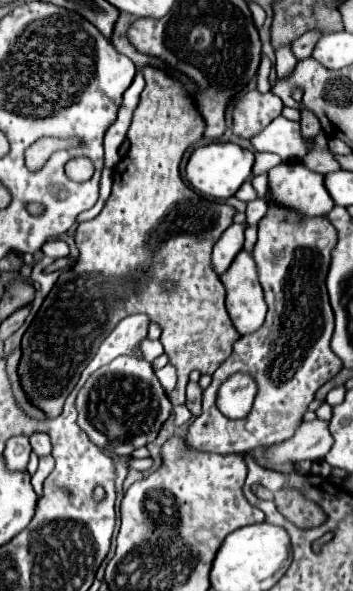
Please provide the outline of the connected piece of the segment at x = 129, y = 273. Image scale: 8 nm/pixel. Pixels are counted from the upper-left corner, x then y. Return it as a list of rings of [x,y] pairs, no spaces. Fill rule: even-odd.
[[[148,65],[142,67],[140,73],[142,73],[144,79],[146,79],[146,87],[144,87],[144,91],[142,91],[142,95],[140,95],[140,103],[138,103],[138,107],[136,107],[136,111],[134,111],[134,119],[132,119],[132,125],[130,125],[130,129],[128,129],[130,151],[128,151],[126,159],[122,159],[122,161],[114,167],[114,175],[112,175],[112,177],[114,177],[112,193],[110,193],[110,197],[108,197],[104,209],[102,209],[92,221],[80,223],[80,225],[76,227],[74,241],[76,241],[76,247],[78,247],[78,251],[80,251],[80,257],[78,257],[78,261],[74,263],[74,267],[70,267],[70,269],[66,269],[66,271],[60,273],[56,285],[54,285],[52,291],[48,293],[48,297],[46,297],[46,301],[42,303],[42,307],[40,307],[36,319],[32,321],[32,325],[28,327],[28,331],[26,331],[24,339],[22,339],[22,359],[20,359],[18,373],[20,373],[22,385],[24,385],[24,389],[26,389],[28,397],[30,397],[30,401],[32,401],[34,405],[38,405],[40,409],[44,409],[48,417],[60,415],[62,405],[64,405],[64,401],[66,401],[66,395],[70,395],[70,391],[74,389],[76,381],[80,379],[82,369],[84,369],[86,363],[96,355],[98,345],[104,341],[104,337],[108,337],[110,331],[118,325],[118,321],[124,319],[126,315],[146,313],[146,315],[152,317],[152,321],[160,323],[162,333],[159,340],[161,344],[164,345],[163,349],[166,351],[166,355],[170,357],[170,363],[172,363],[177,370],[178,380],[176,387],[174,387],[172,393],[168,393],[172,405],[182,405],[182,403],[184,403],[184,391],[186,391],[186,383],[188,383],[190,371],[198,369],[200,373],[212,375],[212,373],[220,367],[220,363],[228,359],[234,341],[240,337],[238,331],[234,329],[234,325],[232,325],[232,321],[230,321],[226,309],[224,309],[224,287],[222,287],[222,281],[220,281],[218,273],[216,273],[214,267],[212,267],[212,257],[210,257],[210,255],[212,255],[214,243],[216,243],[216,241],[220,239],[220,235],[232,225],[234,207],[230,207],[230,205],[226,205],[226,203],[218,203],[216,199],[210,199],[210,197],[196,195],[196,193],[182,181],[182,177],[180,177],[180,161],[182,161],[182,155],[186,153],[186,149],[188,149],[192,143],[196,143],[198,139],[202,139],[206,123],[204,123],[202,115],[198,113],[198,107],[194,105],[194,99],[192,99],[190,93],[180,85],[180,81],[176,81],[176,79],[172,79],[170,75],[166,75],[164,71],[160,71],[160,69],[156,69],[156,67],[148,67]],[[166,281],[172,283],[172,289],[164,289],[164,287],[162,287],[162,283],[166,283]]]

